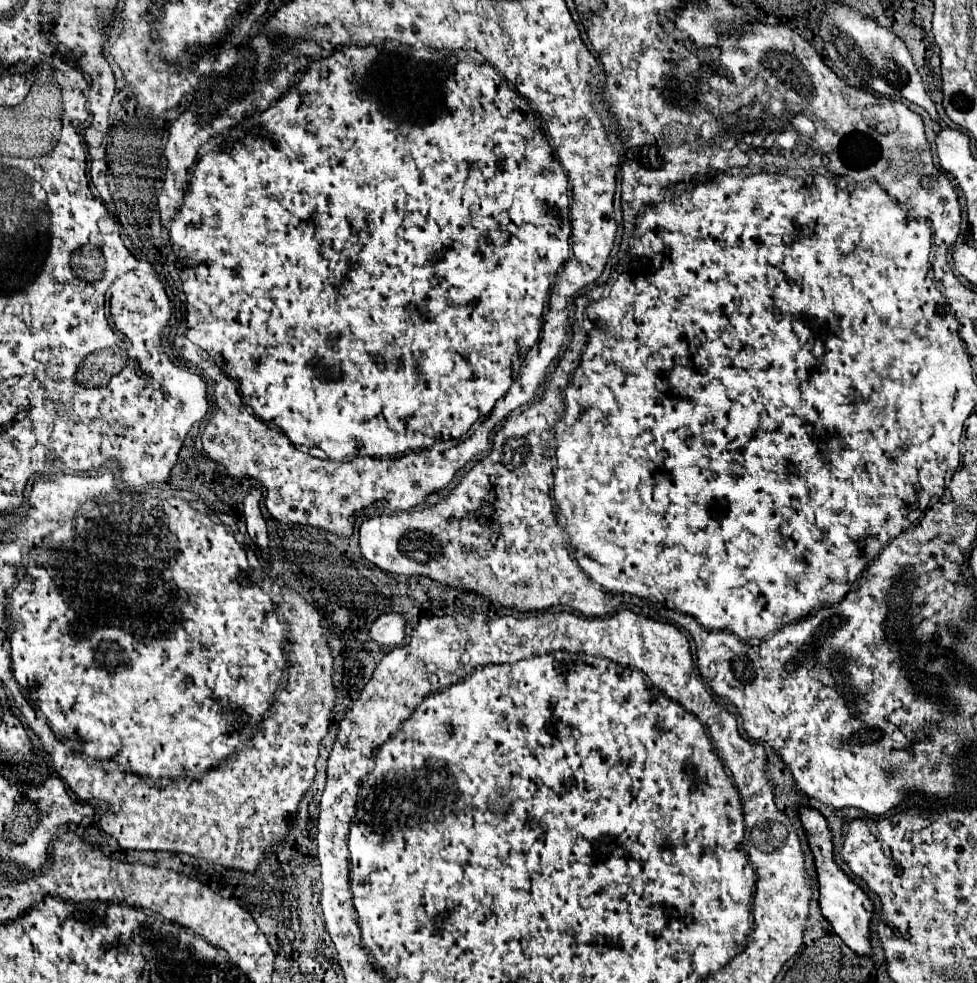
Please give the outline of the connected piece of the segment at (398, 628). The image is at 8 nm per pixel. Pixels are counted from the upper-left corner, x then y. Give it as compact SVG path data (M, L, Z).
M386 614L378 616L370 626L370 638L380 644L392 648L394 644L402 644L404 640L404 616L402 614Z

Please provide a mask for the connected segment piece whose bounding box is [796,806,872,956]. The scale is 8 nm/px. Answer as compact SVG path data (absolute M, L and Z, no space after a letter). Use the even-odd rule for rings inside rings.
M800 806L796 812L806 830L808 846L814 856L814 868L818 874L818 892L820 892L818 902L820 902L822 916L830 922L834 934L838 934L848 948L852 948L854 952L858 952L862 956L868 956L872 952L870 936L868 936L868 926L870 926L870 918L872 918L872 902L870 902L868 894L836 866L836 862L832 858L832 834L830 834L830 828L828 828L824 816L820 816L818 810L806 808L806 806Z

